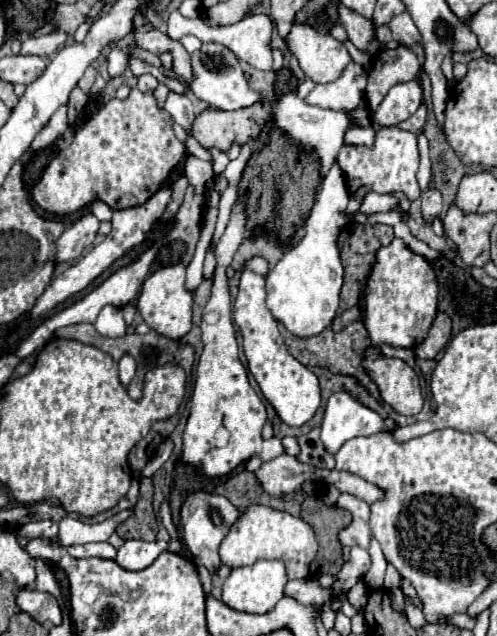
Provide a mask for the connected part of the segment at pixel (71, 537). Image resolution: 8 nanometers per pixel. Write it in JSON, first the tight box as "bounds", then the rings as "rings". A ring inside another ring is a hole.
{"bounds":[58,511,132,545],"rings":[[[122,511],[102,523],[84,523],[80,519],[74,519],[70,515],[66,515],[62,521],[60,521],[60,533],[58,533],[58,543],[60,545],[84,545],[84,543],[92,543],[92,541],[106,541],[114,531],[116,527],[130,515],[132,511]]]}

